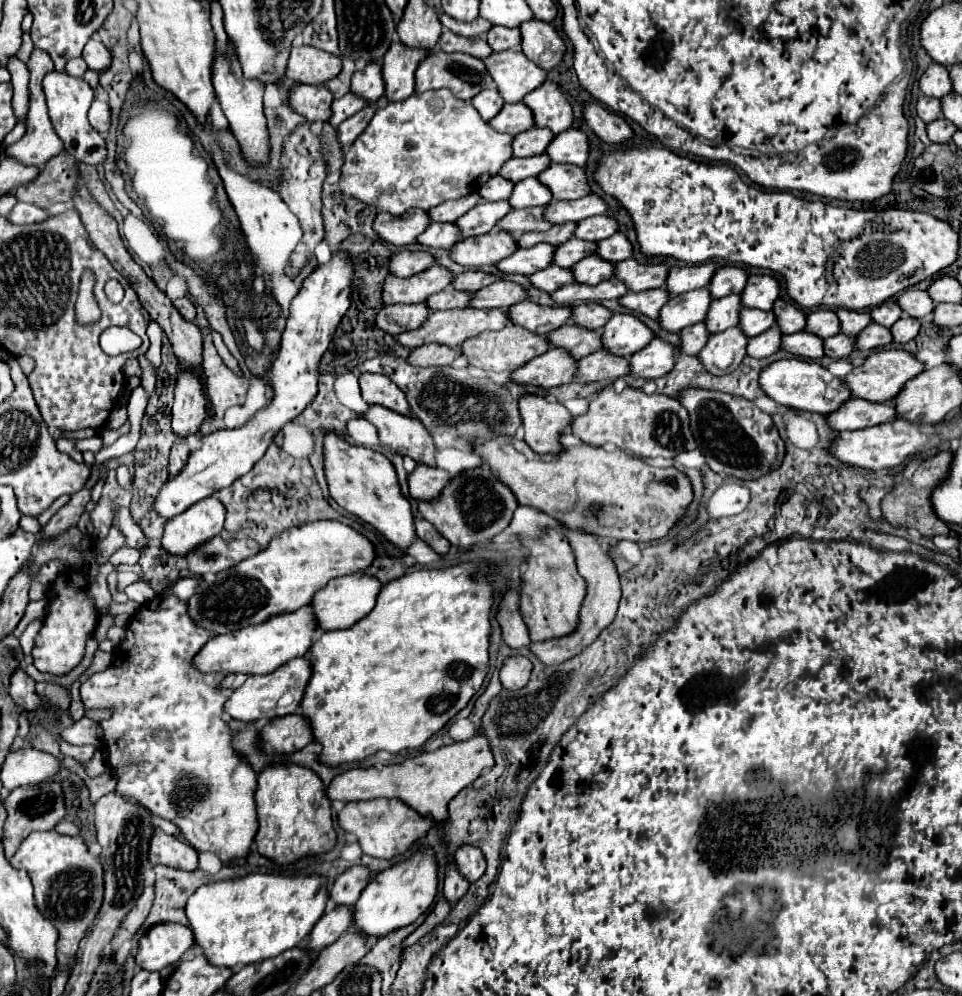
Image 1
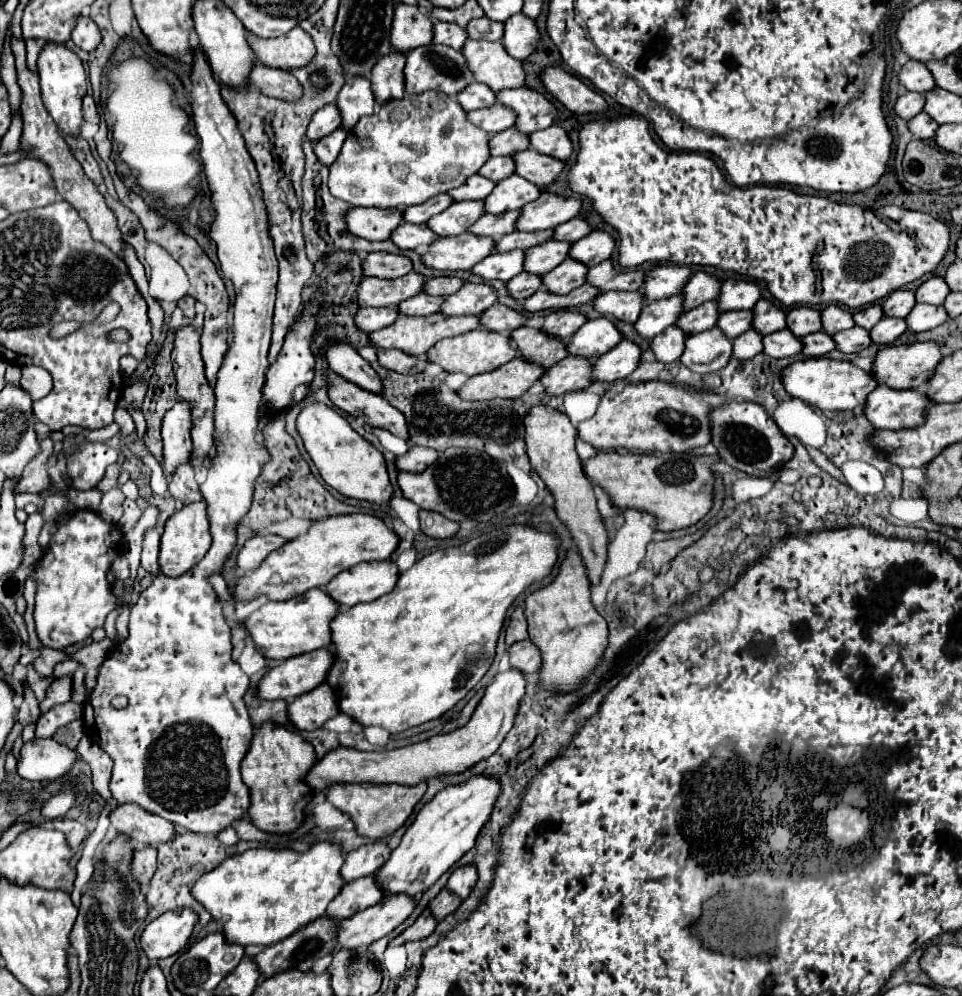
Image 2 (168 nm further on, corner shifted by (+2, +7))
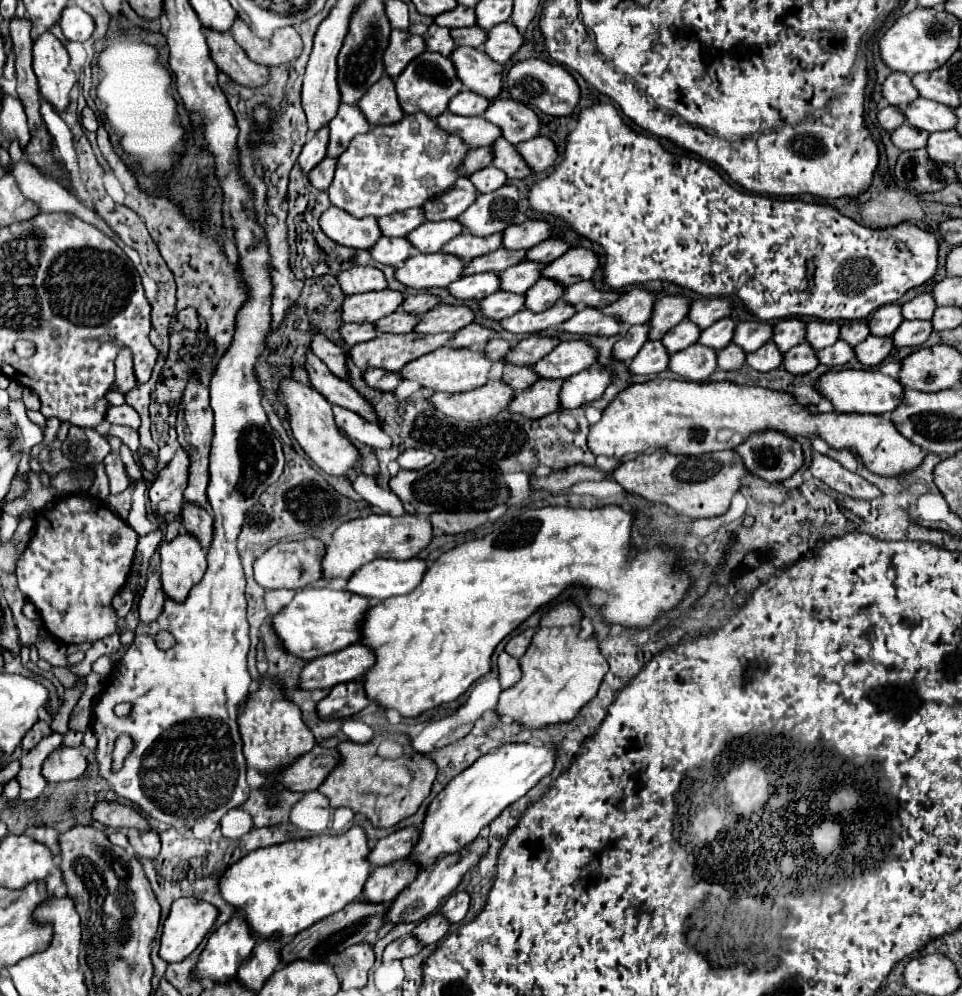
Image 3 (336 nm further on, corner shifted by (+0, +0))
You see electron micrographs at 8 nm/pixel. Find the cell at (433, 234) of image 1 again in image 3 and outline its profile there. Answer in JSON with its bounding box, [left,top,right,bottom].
[368,238,414,268]

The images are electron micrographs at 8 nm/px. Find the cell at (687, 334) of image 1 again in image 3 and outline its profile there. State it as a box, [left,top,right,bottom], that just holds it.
[628,342,668,376]

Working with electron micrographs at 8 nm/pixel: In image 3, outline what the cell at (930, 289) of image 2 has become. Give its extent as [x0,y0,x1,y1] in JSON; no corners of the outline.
[902,294,936,320]

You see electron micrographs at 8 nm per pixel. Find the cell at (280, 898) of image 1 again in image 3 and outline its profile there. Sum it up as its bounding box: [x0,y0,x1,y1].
[220,826,372,938]

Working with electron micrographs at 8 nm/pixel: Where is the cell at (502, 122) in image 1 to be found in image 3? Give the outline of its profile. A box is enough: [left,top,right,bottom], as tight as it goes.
[436,110,502,148]

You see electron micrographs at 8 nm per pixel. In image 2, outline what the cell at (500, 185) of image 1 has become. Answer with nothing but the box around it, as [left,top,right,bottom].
[450,175,496,201]

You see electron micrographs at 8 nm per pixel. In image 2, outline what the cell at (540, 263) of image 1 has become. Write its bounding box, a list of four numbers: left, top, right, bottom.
[472,251,524,281]

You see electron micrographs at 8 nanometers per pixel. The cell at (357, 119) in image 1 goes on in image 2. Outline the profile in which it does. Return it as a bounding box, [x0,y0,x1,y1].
[314,127,348,165]

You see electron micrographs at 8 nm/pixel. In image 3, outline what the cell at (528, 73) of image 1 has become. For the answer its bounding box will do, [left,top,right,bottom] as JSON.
[450,46,502,100]

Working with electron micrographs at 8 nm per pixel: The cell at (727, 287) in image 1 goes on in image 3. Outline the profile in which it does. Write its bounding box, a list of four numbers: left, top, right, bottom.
[648,296,690,340]

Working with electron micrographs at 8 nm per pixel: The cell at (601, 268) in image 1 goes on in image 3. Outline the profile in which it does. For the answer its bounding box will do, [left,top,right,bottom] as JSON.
[526,278,564,312]

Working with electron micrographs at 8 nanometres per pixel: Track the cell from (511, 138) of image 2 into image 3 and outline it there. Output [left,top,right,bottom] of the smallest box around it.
[460,146,492,176]

